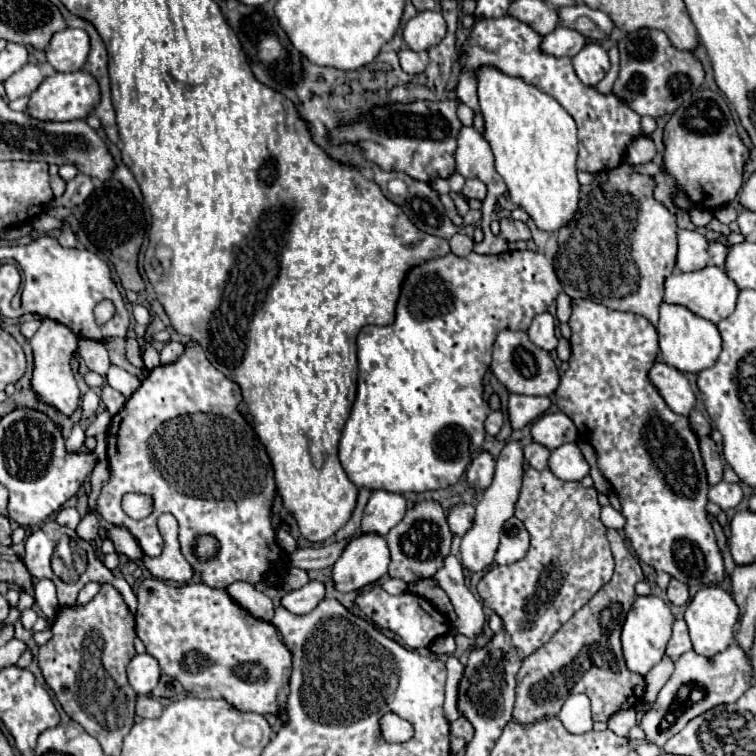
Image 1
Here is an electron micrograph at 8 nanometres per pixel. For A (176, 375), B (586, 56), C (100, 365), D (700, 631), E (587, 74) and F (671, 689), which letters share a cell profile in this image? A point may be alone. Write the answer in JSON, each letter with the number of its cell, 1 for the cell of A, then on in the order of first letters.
{"A":1,"B":2,"C":3,"D":4,"E":2,"F":5}

